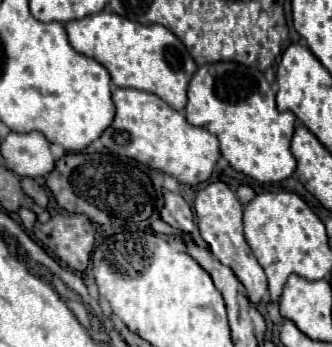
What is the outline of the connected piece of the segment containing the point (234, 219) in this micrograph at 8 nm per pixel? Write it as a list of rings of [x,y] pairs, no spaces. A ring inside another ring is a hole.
[[[213,182],[197,192],[193,208],[195,208],[197,228],[199,228],[201,238],[209,244],[213,256],[235,272],[235,276],[239,278],[239,282],[247,290],[249,302],[257,306],[267,296],[267,278],[265,278],[265,272],[259,266],[259,262],[253,258],[251,248],[247,246],[245,238],[243,238],[243,224],[241,224],[243,206],[239,204],[237,196],[223,182]]]

